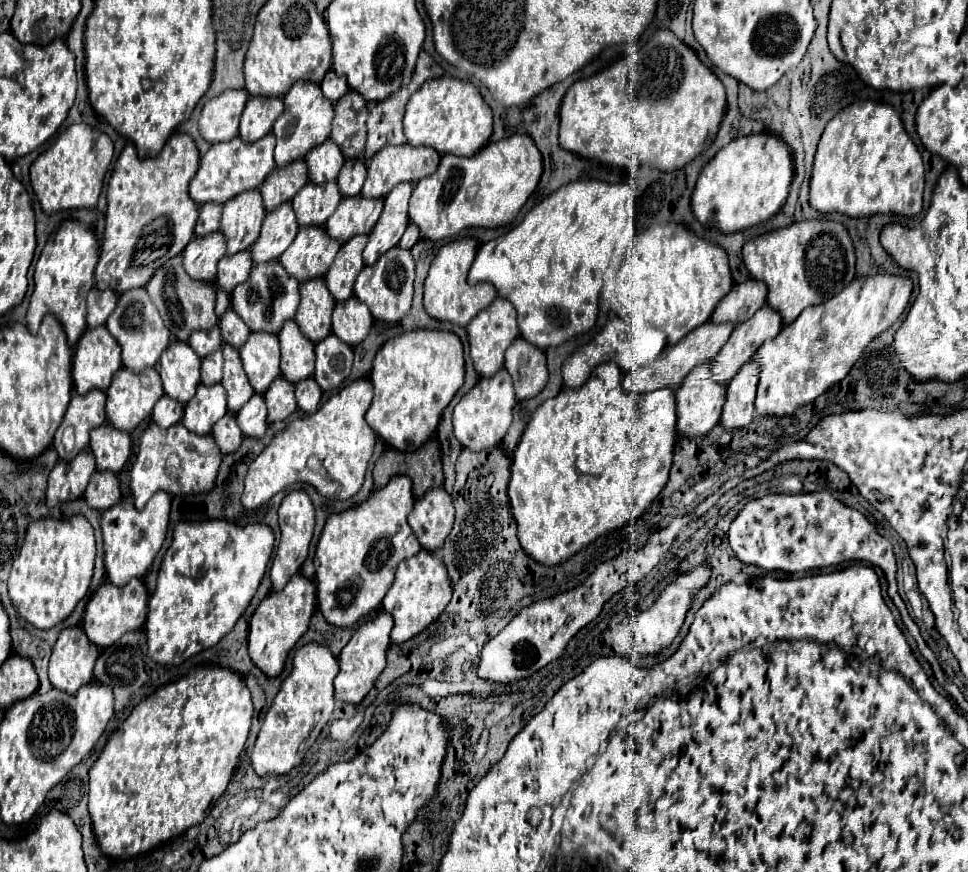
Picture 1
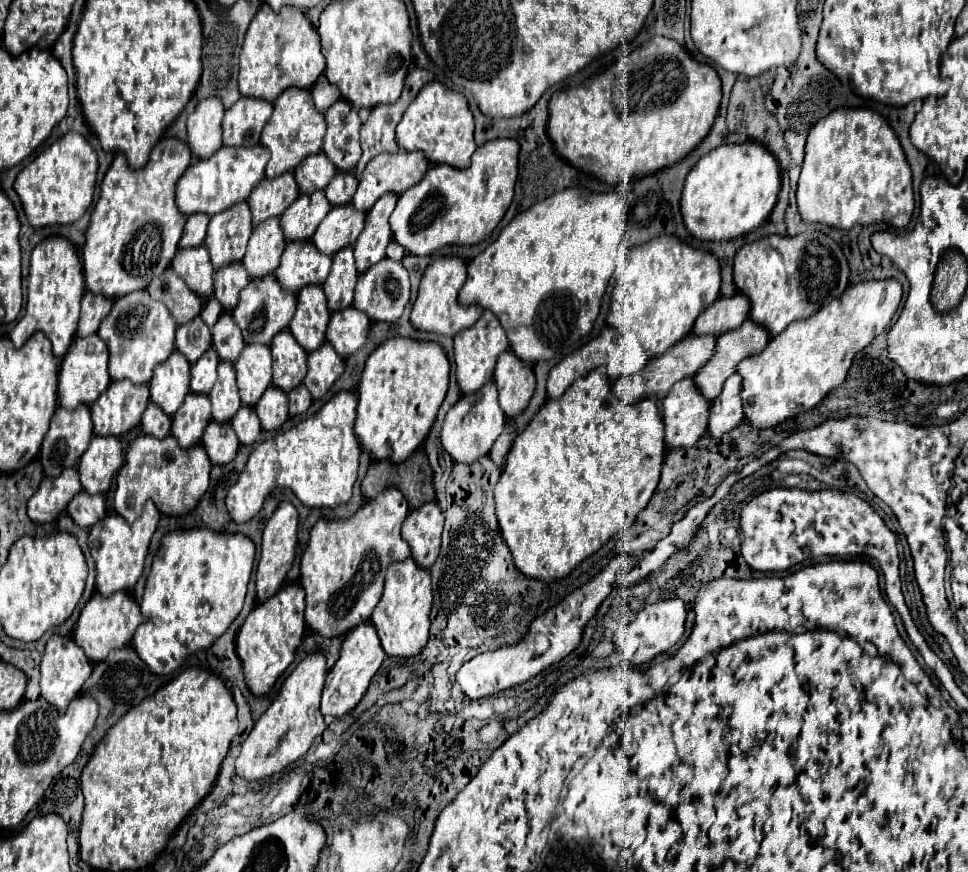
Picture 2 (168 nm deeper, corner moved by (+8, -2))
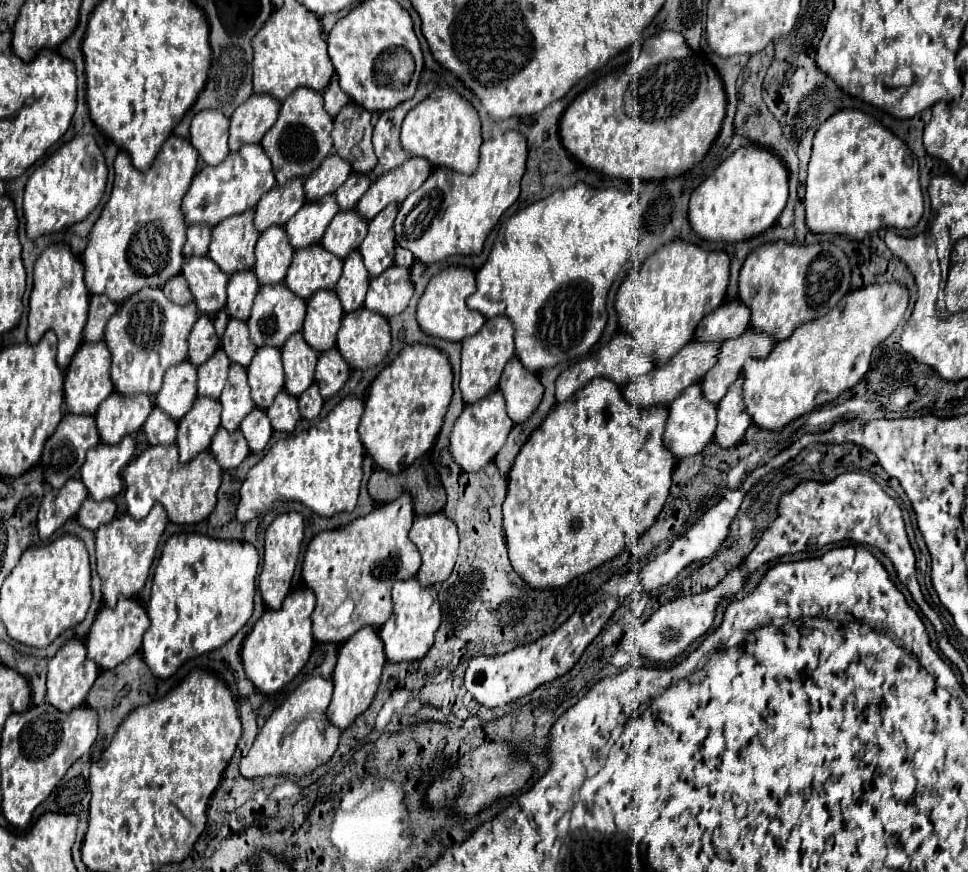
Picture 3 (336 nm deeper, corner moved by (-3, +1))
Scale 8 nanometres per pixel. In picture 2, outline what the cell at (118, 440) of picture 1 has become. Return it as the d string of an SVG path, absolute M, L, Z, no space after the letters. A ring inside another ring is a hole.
M93 436L79 460L83 490L99 494L109 490L117 470L123 466L123 446L115 436Z

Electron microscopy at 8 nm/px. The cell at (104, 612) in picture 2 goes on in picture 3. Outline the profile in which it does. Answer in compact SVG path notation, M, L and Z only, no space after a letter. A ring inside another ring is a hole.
M120 597L118 605L114 609L102 607L88 633L88 639L86 639L88 659L96 661L98 667L102 667L102 669L112 669L112 667L120 665L124 659L128 659L130 655L140 651L142 637L144 637L148 625L150 625L150 619L144 611L144 607L136 599Z

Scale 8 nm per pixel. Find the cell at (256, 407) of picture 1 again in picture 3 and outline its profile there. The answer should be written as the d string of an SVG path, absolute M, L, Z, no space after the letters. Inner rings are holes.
M252 409L240 423L240 431L250 447L250 453L262 453L272 435L270 421L262 409Z

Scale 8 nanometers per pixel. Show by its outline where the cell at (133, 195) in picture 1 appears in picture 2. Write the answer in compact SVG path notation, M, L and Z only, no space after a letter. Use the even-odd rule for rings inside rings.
M161 138L151 160L141 170L131 170L119 152L103 178L99 202L91 214L83 246L85 284L93 294L119 298L143 290L173 260L185 228L185 216L175 204L175 184L191 162L191 150L177 138Z

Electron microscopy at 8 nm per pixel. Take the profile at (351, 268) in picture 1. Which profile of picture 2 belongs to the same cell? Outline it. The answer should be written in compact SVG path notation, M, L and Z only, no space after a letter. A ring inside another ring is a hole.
M345 246L337 254L333 254L333 266L323 282L323 292L327 296L329 310L341 310L351 306L353 302L353 288L357 282L357 268L353 258L353 248Z

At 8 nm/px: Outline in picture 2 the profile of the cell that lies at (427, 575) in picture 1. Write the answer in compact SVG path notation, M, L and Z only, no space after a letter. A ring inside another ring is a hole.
M413 558L393 562L387 568L385 574L385 588L379 604L373 610L371 622L375 624L381 646L389 656L415 656L421 652L429 638L429 626L431 626L431 576L425 568L417 566Z

